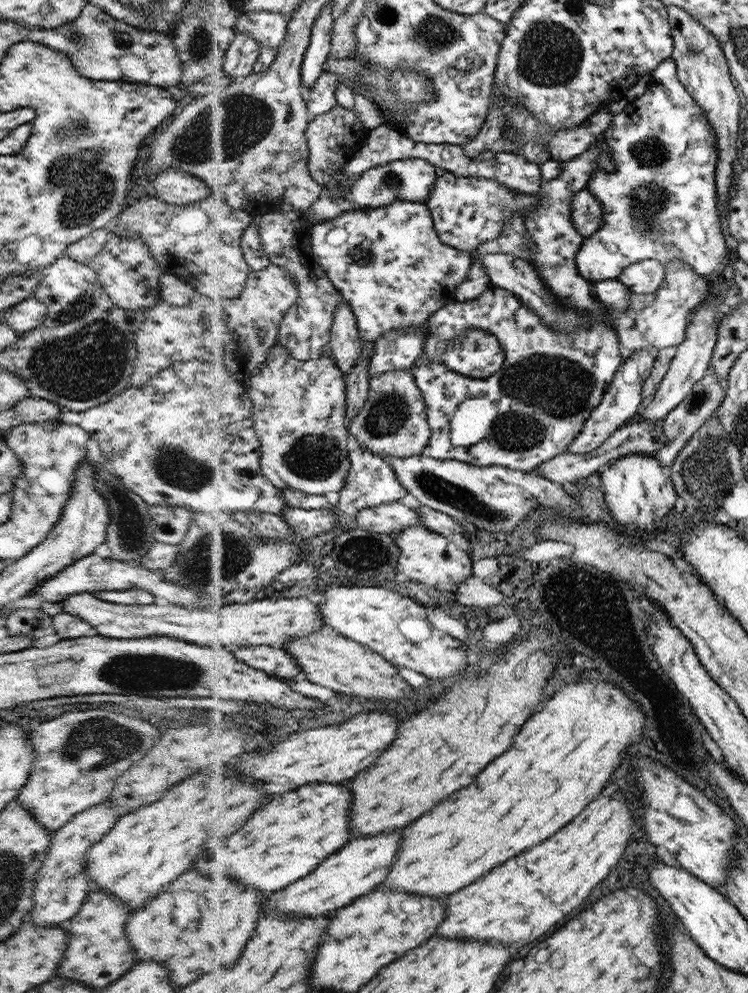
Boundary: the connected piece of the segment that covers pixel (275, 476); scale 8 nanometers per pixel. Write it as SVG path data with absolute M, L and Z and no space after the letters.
M278 344L271 352L269 360L264 362L260 366L260 371L250 379L247 387L250 391L252 400L255 406L255 428L259 432L260 439L263 442L263 469L264 474L268 478L272 479L273 483L276 483L276 486L279 486L281 489L292 488L296 490L302 490L308 492L308 494L328 494L328 492L342 492L348 484L348 476L350 476L350 470L352 470L352 459L350 452L350 434L351 428L349 428L348 423L348 381L346 378L346 373L344 369L339 366L339 363L333 358L333 356L328 355L326 350L324 356L319 360L312 360L312 362L298 362L300 366L294 366L294 358L290 354L290 351L287 347Z

